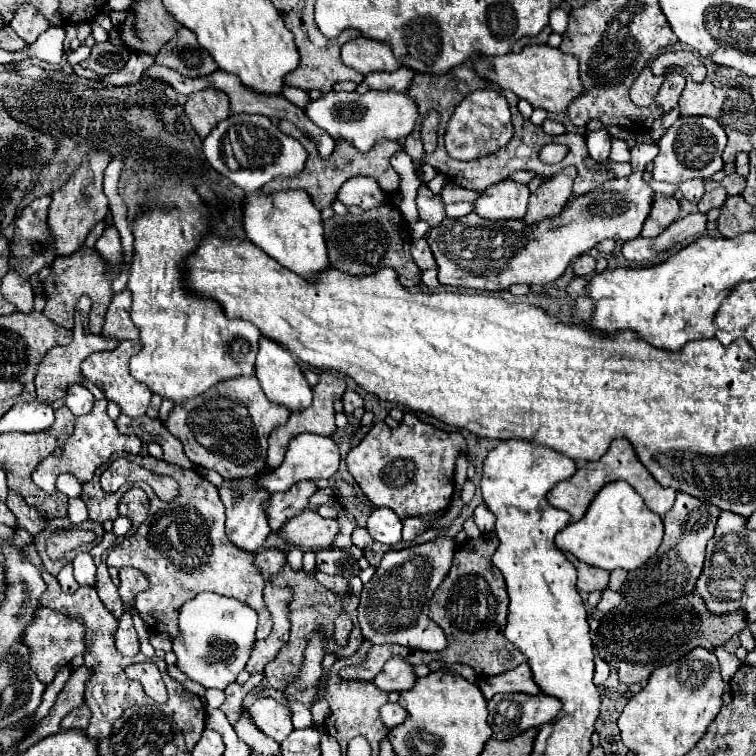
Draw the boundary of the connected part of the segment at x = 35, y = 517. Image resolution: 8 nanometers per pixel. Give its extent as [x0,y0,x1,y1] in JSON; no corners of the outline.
[7,489,45,533]

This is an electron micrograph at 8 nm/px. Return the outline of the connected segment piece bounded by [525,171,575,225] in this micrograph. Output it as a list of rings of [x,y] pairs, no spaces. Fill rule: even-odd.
[[[561,171],[557,177],[545,181],[529,199],[525,223],[533,225],[543,219],[557,217],[565,209],[565,203],[571,197],[573,179],[575,177],[565,177],[565,171]]]

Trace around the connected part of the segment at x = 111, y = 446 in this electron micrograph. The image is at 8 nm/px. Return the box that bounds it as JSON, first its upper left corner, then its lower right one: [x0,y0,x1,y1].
[31,399,141,493]

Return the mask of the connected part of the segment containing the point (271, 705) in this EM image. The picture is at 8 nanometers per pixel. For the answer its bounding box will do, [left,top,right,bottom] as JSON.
[247,699,293,743]

